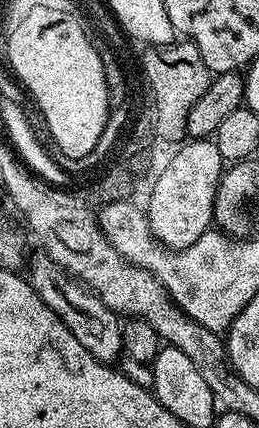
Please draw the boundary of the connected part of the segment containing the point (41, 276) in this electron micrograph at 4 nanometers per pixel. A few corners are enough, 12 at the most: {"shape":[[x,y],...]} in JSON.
{"shape":[[45,253],[28,281],[92,357],[113,364],[122,326]]}

